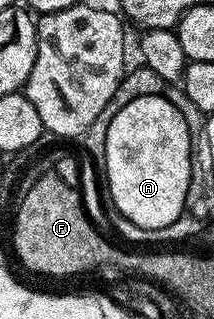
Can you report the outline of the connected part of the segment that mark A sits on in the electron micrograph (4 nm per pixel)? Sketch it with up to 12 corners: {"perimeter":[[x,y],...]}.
{"perimeter":[[168,96],[107,129],[107,181],[143,225],[179,221],[191,139]]}

